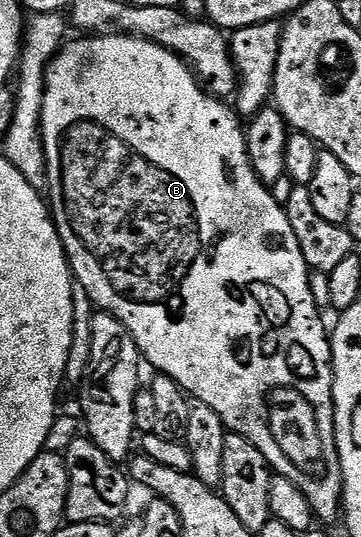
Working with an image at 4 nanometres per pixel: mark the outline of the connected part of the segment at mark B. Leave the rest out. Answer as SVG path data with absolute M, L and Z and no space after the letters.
M94 34L94 35L91 35L91 36L90 36L90 37L89 37L89 38L82 38L82 39L86 39L86 40L78 40L78 41L76 41L76 42L75 42L75 44L70 44L70 43L67 43L67 44L66 44L66 45L65 45L65 47L63 47L63 48L62 48L62 49L61 49L61 51L59 51L59 53L58 53L58 55L57 55L57 56L55 56L55 57L54 57L54 59L53 59L53 60L51 60L51 62L50 62L50 67L49 67L49 68L47 68L47 70L46 70L46 89L45 89L45 90L44 90L44 110L43 110L43 111L42 111L42 145L43 145L43 146L44 146L44 154L45 154L45 155L46 155L46 188L47 188L47 189L48 189L48 203L49 203L49 205L50 205L50 211L51 211L51 213L52 213L52 215L53 215L53 218L54 218L54 224L55 224L55 226L57 226L57 228L58 228L58 233L59 233L59 234L60 234L60 238L61 238L61 239L62 239L62 245L63 245L63 246L64 246L64 247L66 247L66 256L67 256L67 257L68 257L68 259L69 259L69 260L70 260L70 270L71 270L71 272L73 272L73 273L74 273L74 278L75 278L75 281L76 281L76 284L77 284L77 287L80 287L80 288L82 288L82 289L84 289L84 290L85 290L85 291L86 291L86 293L87 293L87 294L89 294L89 296L90 296L90 301L91 301L91 302L92 302L92 303L94 303L94 307L95 307L95 309L98 309L98 310L101 310L101 311L104 311L104 312L110 312L110 313L112 313L112 314L113 314L113 315L114 315L114 317L116 317L116 318L117 318L117 319L118 319L118 320L119 320L119 321L120 321L120 322L124 322L124 326L125 326L125 327L126 327L126 329L128 329L128 330L129 330L129 331L130 331L130 333L131 333L131 334L132 334L132 338L133 338L133 339L134 339L134 341L135 341L135 342L136 342L136 346L137 346L137 347L138 347L138 350L139 350L139 353L140 353L140 356L141 356L141 359L142 359L142 360L143 360L143 361L145 361L145 363L146 363L146 360L147 360L147 362L148 362L148 363L150 363L150 364L151 364L151 366L152 366L152 367L154 367L154 368L155 368L155 369L154 369L154 370L153 370L153 371L154 371L154 372L155 372L155 373L158 373L158 374L161 374L161 375L164 375L164 376L167 376L167 377L168 377L168 378L172 378L172 379L173 379L173 380L174 380L174 381L176 381L176 382L177 382L177 384L179 384L179 385L180 385L180 386L181 386L181 387L182 387L182 391L183 391L183 392L185 392L185 393L186 393L186 395L187 395L187 396L189 396L189 397L191 397L191 398L193 398L193 399L194 399L194 400L195 400L195 401L197 401L197 403L198 403L198 404L203 404L203 405L204 405L204 406L206 406L206 407L210 407L210 408L211 408L211 409L212 409L212 410L214 410L214 411L215 411L215 412L216 412L216 414L218 414L218 415L219 415L219 416L220 416L220 418L221 418L221 419L222 419L222 420L223 420L223 422L224 422L224 424L225 424L225 425L226 425L226 427L227 427L227 429L229 429L229 431L230 431L230 432L231 432L231 433L233 433L233 435L235 435L235 436L242 436L242 437L244 437L244 438L245 438L245 440L250 440L250 441L251 441L251 442L253 442L253 444L254 444L254 445L255 445L255 446L256 446L256 450L260 450L260 454L264 454L264 458L265 458L265 459L266 459L266 461L268 461L268 462L269 462L269 463L270 463L270 466L271 466L271 469L273 469L273 471L274 471L274 472L275 472L275 473L277 473L277 475L280 475L280 476L283 476L283 477L284 477L284 478L288 478L288 479L289 479L289 480L290 480L290 481L291 481L291 482L293 482L293 483L294 483L294 485L295 485L295 486L296 486L296 487L297 487L297 488L298 488L298 489L299 489L299 490L301 490L301 491L302 491L302 493L303 493L303 494L304 494L304 498L308 498L308 502L309 502L309 503L310 503L310 504L311 504L311 506L313 506L313 507L314 507L314 514L315 514L315 517L317 517L317 519L318 519L318 520L319 520L319 521L322 521L322 520L334 520L334 519L336 519L336 518L337 518L337 516L338 516L338 519L339 519L339 516L340 516L340 505L341 505L341 502L342 502L342 467L341 467L341 466L340 466L340 458L339 458L339 457L338 457L338 447L337 447L337 446L336 446L336 438L335 438L335 437L334 437L334 361L333 361L333 360L331 360L331 358L330 358L330 336L329 336L329 335L328 335L328 328L325 328L325 326L324 326L324 325L322 325L322 316L323 316L323 313L322 313L322 312L321 312L321 311L320 311L320 309L319 309L319 308L318 308L318 307L317 307L317 306L316 306L316 302L315 302L315 301L314 301L314 295L313 295L313 294L312 294L312 290L311 290L311 289L310 289L310 278L311 278L311 275L312 275L312 272L311 272L311 269L309 269L309 268L307 268L307 267L306 267L306 263L305 263L305 262L304 262L304 254L300 254L300 242L296 242L296 234L292 234L292 226L291 226L291 224L289 224L289 223L288 223L288 214L287 214L287 213L286 213L286 209L285 209L285 207L284 207L284 205L282 205L282 204L281 204L281 203L280 203L280 202L276 202L276 198L275 198L275 197L274 197L274 194L273 194L273 191L271 191L271 189L270 189L270 188L269 188L269 187L267 187L267 185L265 185L265 184L263 184L263 183L262 183L262 179L260 179L260 177L259 177L259 176L258 176L258 175L257 175L257 174L256 174L256 170L255 170L255 169L254 169L254 167L253 167L253 166L252 166L252 162L251 162L251 161L250 161L250 154L249 154L249 152L248 152L248 146L247 146L247 145L246 145L246 133L245 133L245 131L244 131L244 124L243 124L243 121L242 121L242 120L241 120L241 119L240 119L240 117L239 117L239 115L238 115L238 113L237 113L237 111L235 111L235 109L234 109L234 108L233 108L233 107L231 107L231 105L230 105L230 108L229 108L229 106L228 106L228 105L226 105L226 104L229 104L229 103L227 103L227 101L226 101L226 100L225 100L225 99L222 99L222 98L219 98L219 97L216 97L216 96L211 96L211 95L210 95L210 93L209 93L209 92L207 92L207 91L206 91L206 89L205 89L205 87L203 87L203 85L202 85L202 84L201 84L201 83L200 83L200 81L199 81L199 79L198 79L198 77L197 77L197 76L195 76L195 75L194 75L194 69L193 69L193 68L191 68L191 67L190 67L190 65L189 65L189 64L187 64L187 63L186 63L186 61L184 61L184 60L181 60L181 59L180 59L180 58L179 58L179 56L177 56L177 55L176 55L176 54L175 54L175 52L170 52L170 51L168 51L168 50L167 50L167 49L166 49L166 48L165 48L165 47L164 47L164 46L160 46L160 45L159 45L159 44L157 44L157 43L156 43L156 42L152 42L152 41L151 41L151 40L145 40L145 39L144 39L144 38L140 38L140 37L139 37L139 36L128 36L128 35L125 35L125 34Z

